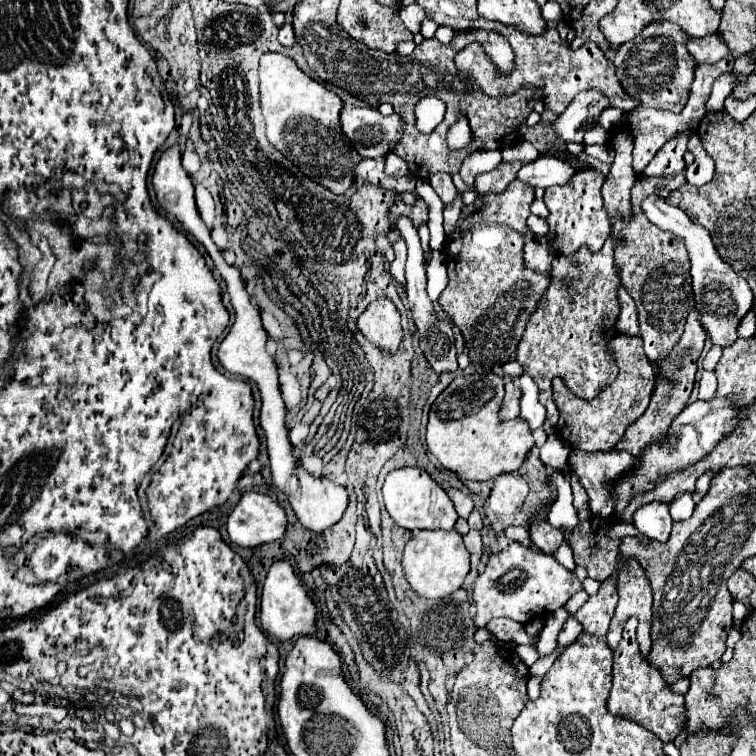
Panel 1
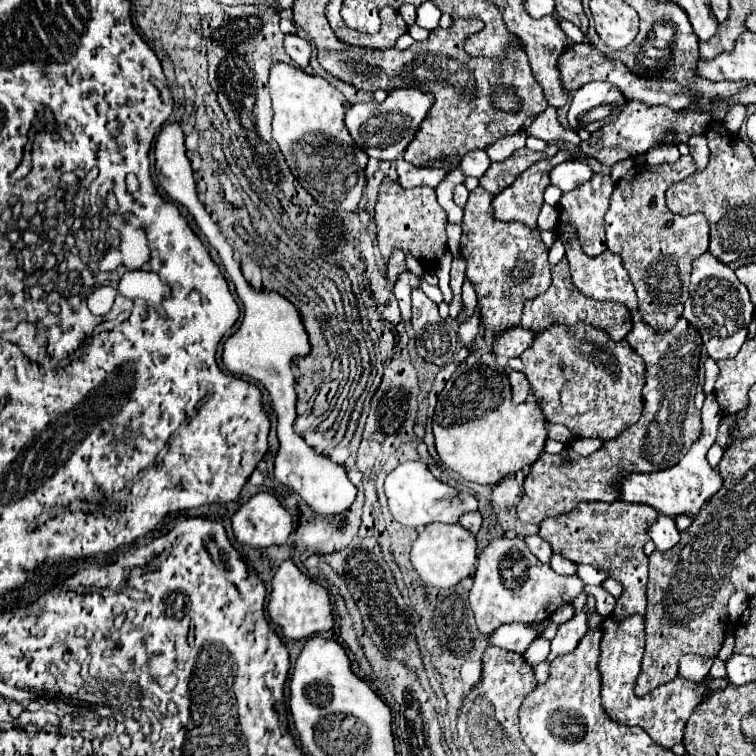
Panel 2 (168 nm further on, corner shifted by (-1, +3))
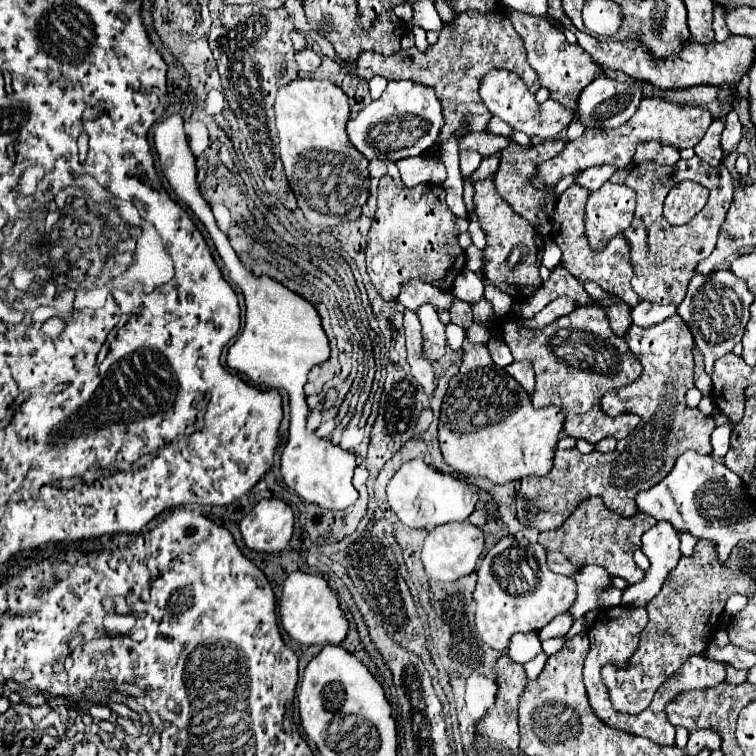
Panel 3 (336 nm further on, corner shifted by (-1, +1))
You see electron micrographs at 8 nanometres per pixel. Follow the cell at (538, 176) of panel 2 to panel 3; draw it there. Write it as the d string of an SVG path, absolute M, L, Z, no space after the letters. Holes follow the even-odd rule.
M644 97L638 111L632 115L630 121L626 121L618 129L586 129L584 135L576 141L568 141L564 151L558 153L554 159L544 161L536 167L536 175L532 177L534 189L548 191L552 189L562 177L578 173L586 167L594 165L612 165L614 169L626 169L626 165L632 161L636 147L646 141L660 141L664 145L672 145L676 149L688 149L694 147L706 133L708 125L712 123L710 113L706 109L694 109L694 107L678 107L664 99L650 99Z

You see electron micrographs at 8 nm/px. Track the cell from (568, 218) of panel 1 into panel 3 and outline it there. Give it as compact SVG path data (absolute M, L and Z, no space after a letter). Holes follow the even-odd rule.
M606 181L600 189L592 191L586 201L586 237L594 253L602 251L612 237L622 233L634 215L634 191L626 185Z

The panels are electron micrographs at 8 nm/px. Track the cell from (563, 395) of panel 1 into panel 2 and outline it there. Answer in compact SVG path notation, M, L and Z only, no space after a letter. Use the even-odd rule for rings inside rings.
M578 323L578 327L548 327L538 333L534 343L520 355L524 373L532 385L532 395L546 415L546 421L567 427L574 437L614 439L624 429L632 427L642 413L642 387L644 387L644 361L628 345L626 339L614 343L606 331Z

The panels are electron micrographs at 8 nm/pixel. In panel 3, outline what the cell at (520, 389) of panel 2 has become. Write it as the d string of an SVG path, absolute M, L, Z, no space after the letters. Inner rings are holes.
M514 361L506 367L506 371L526 389L526 393L534 391L534 371L532 371L532 363L530 361Z

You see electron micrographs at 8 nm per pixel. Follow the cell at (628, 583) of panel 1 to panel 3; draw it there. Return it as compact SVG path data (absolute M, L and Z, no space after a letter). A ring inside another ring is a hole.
M590 497L578 505L578 509L562 523L562 527L554 531L542 531L538 543L544 545L546 551L560 551L572 565L600 565L610 575L622 577L626 583L640 583L646 573L634 563L632 555L640 549L642 533L656 525L656 519L646 513L636 513L632 519L624 519L618 513L606 509L600 497Z

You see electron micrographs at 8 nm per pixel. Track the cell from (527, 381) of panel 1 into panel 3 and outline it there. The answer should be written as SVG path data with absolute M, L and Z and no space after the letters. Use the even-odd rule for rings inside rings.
M490 339L488 341L488 349L490 349L490 355L492 355L494 363L500 365L500 367L508 367L514 361L512 359L512 353L510 353L510 349L508 349L506 343L500 343L496 339Z

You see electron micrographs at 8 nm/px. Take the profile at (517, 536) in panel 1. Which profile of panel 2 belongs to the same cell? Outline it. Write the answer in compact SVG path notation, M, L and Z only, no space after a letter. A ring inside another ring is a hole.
M528 535L528 537L526 537L526 543L528 543L530 551L532 551L542 563L550 563L554 551L552 551L552 547L550 547L542 537L538 537L538 535Z

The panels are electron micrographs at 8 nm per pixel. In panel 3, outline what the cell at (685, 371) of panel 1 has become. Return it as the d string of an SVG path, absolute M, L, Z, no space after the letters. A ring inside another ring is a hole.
M672 315L652 327L632 325L624 335L624 341L638 357L644 371L630 387L606 393L606 397L602 397L602 409L608 415L618 415L622 411L636 413L640 417L638 427L626 439L618 441L612 453L604 455L594 450L584 455L576 448L556 450L548 475L522 477L520 491L516 493L516 517L522 525L538 531L556 529L584 499L592 495L602 497L610 511L622 517L632 517L638 513L634 501L636 493L662 481L684 451L694 449L702 455L712 451L710 435L716 427L712 417L686 405L686 393L694 387L694 337L682 317Z

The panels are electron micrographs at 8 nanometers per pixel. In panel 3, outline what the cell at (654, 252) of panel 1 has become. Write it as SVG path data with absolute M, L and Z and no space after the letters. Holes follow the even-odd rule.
M694 155L692 159L688 159L688 161L680 159L678 163L674 163L670 167L658 165L658 163L636 165L628 173L624 183L636 193L634 219L632 219L630 227L622 233L630 245L630 263L634 267L632 287L640 295L642 301L652 301L652 303L660 303L660 305L670 305L670 303L680 305L686 295L688 281L694 275L696 265L702 259L706 259L716 247L718 229L720 229L724 215L730 207L730 201L732 201L732 191L734 191L732 175L724 167L724 163L720 163L718 167L712 167ZM686 177L700 179L700 185L710 189L710 197L708 197L708 203L704 205L704 209L698 215L694 215L692 221L688 221L686 225L680 225L680 227L674 227L664 219L662 203L664 203L664 197L668 195L668 191L676 183L684 181Z

